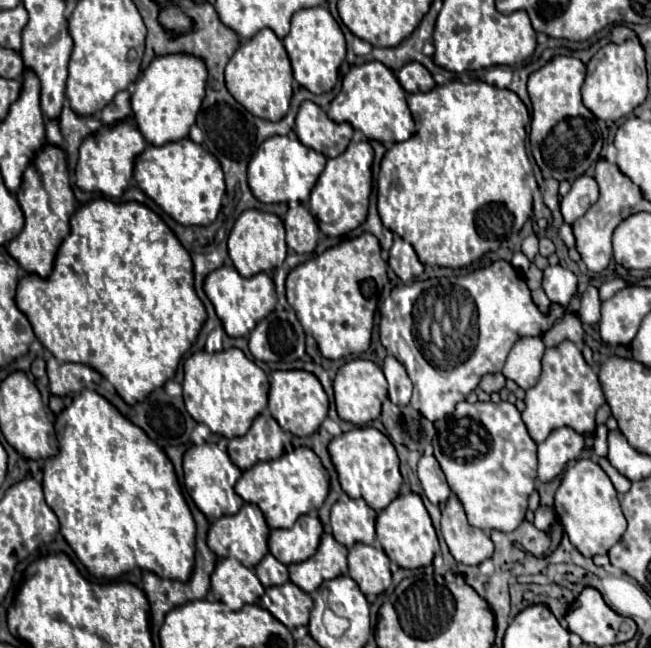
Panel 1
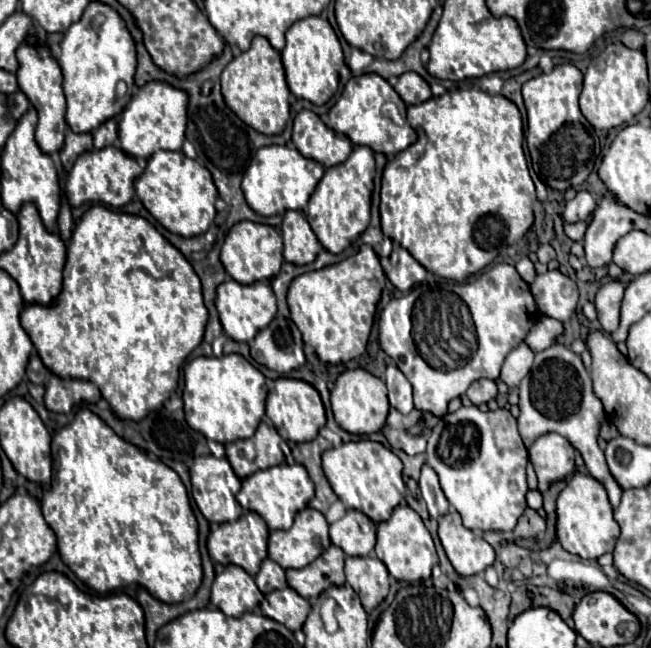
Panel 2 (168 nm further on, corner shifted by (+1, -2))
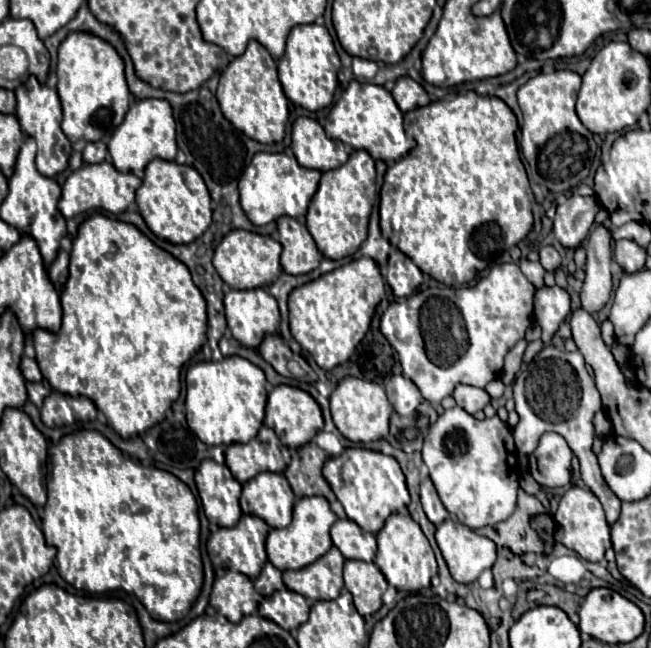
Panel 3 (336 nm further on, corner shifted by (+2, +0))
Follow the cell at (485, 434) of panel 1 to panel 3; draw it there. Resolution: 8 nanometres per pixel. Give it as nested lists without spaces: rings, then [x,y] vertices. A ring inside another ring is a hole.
[[[448,409],[444,411],[438,421],[430,427],[424,447],[422,447],[422,459],[426,467],[430,469],[430,479],[448,509],[448,513],[456,515],[456,519],[470,529],[480,529],[486,525],[494,525],[500,521],[506,521],[514,507],[516,507],[516,491],[518,491],[518,477],[512,477],[510,473],[516,469],[516,447],[514,439],[510,435],[510,429],[498,419],[498,415],[490,419],[474,419],[464,409]]]

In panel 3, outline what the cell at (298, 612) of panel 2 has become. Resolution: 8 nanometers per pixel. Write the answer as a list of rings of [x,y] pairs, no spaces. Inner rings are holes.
[[[282,589],[278,593],[272,593],[270,597],[264,597],[260,605],[260,615],[264,619],[274,621],[286,631],[298,629],[306,621],[308,611],[308,599],[290,589]]]

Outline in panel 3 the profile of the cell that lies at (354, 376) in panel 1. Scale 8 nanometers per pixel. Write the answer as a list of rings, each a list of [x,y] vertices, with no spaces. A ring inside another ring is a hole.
[[[344,377],[334,393],[330,395],[330,411],[334,425],[338,431],[352,443],[370,443],[386,439],[388,435],[388,421],[392,415],[392,405],[386,399],[386,393],[380,385],[372,381],[364,381],[358,377]]]

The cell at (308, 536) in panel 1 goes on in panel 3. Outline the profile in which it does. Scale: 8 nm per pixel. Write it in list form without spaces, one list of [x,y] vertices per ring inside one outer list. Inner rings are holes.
[[[300,497],[294,503],[292,511],[292,523],[284,529],[272,529],[266,539],[266,553],[268,561],[280,569],[302,569],[310,563],[314,563],[318,557],[322,557],[330,547],[330,527],[336,521],[336,513],[330,509],[330,503],[324,497]]]

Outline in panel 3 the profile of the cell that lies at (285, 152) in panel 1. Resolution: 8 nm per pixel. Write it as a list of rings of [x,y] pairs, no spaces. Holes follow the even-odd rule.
[[[256,153],[238,183],[240,205],[252,225],[266,225],[282,215],[296,219],[308,211],[310,199],[318,189],[318,181],[318,171],[300,167],[296,159],[286,157],[284,153]]]

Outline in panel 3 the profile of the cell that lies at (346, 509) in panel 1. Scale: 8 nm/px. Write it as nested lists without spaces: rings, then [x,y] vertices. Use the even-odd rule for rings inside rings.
[[[338,519],[332,529],[332,543],[340,549],[346,559],[360,559],[360,561],[374,561],[376,555],[376,537],[364,529],[360,529],[350,519]]]

